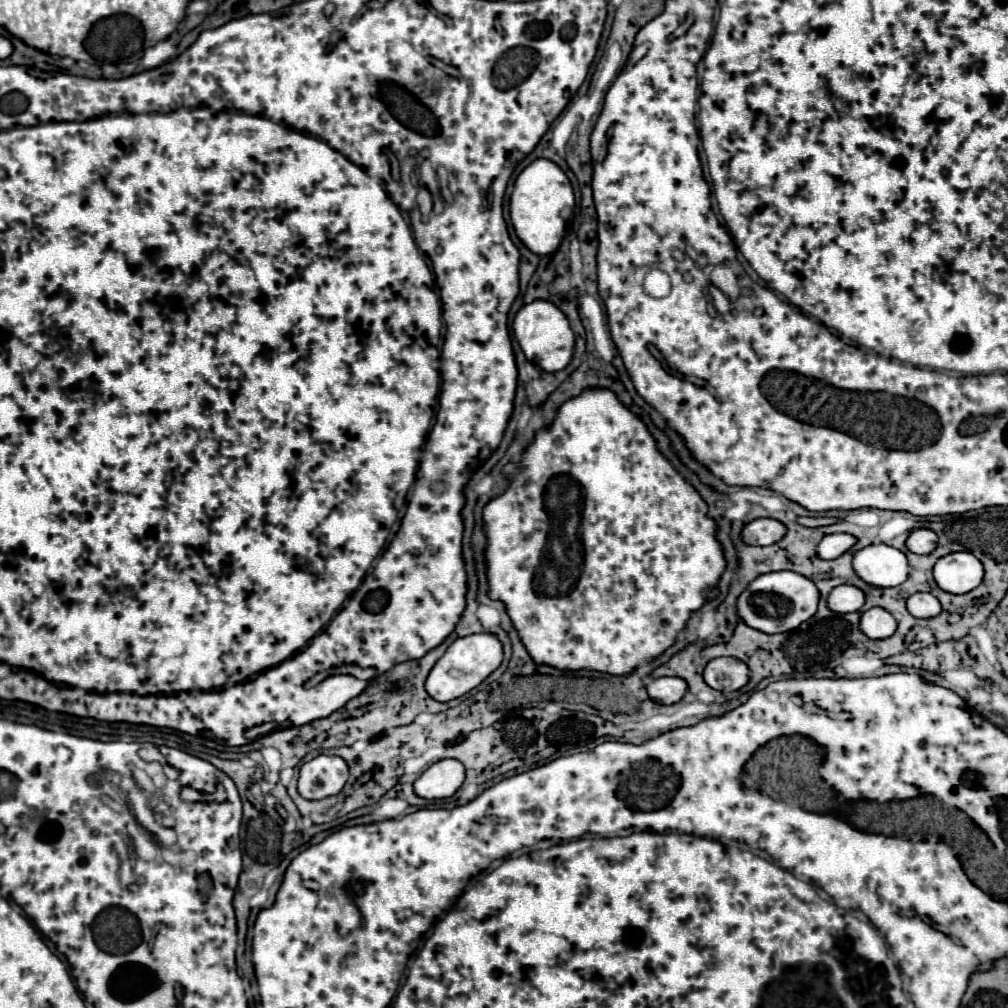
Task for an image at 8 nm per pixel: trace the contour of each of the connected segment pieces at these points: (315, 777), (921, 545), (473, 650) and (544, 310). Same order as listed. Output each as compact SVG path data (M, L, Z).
M317 755L301 765L299 795L305 799L325 799L337 795L347 783L349 769L341 757Z
M915 529L907 539L907 549L917 555L929 555L937 547L937 533L931 529Z
M477 633L477 635L455 639L445 651L445 655L433 665L425 681L425 689L435 701L441 703L457 699L469 693L473 687L477 687L485 677L489 677L501 665L501 661L503 661L503 647L495 635Z
M533 301L533 303L527 303L523 305L515 319L513 319L513 335L519 343L519 347L523 349L525 357L539 365L541 369L545 371L561 371L567 367L567 363L571 361L571 355L573 355L573 345L575 345L575 337L573 337L573 331L569 327L569 321L567 317L551 303L551 301Z

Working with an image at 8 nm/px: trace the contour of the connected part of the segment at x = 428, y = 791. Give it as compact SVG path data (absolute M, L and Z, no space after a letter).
M441 759L433 763L417 781L415 793L423 799L447 799L465 781L465 767L457 759Z

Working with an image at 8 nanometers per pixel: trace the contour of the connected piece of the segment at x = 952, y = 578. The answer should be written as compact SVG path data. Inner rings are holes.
M959 551L941 557L935 563L933 575L943 591L961 595L969 593L983 581L983 565L973 553Z

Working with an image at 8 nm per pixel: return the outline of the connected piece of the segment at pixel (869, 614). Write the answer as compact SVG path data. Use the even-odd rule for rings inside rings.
M873 607L861 615L861 631L869 639L887 639L895 633L895 629L897 629L895 617L881 607Z

